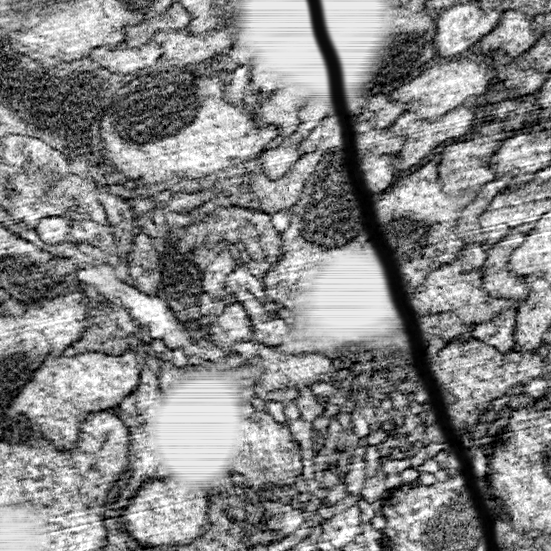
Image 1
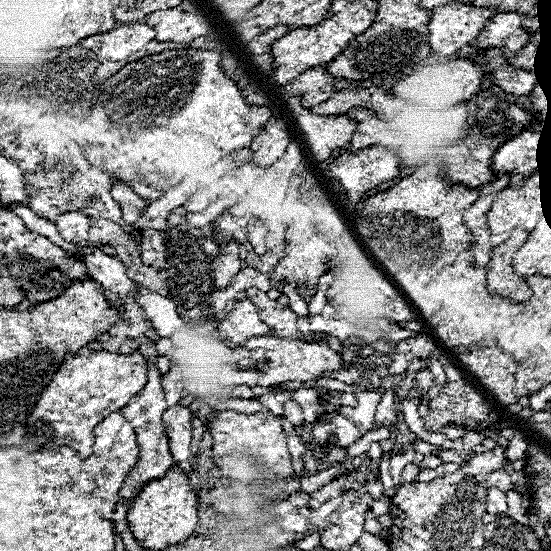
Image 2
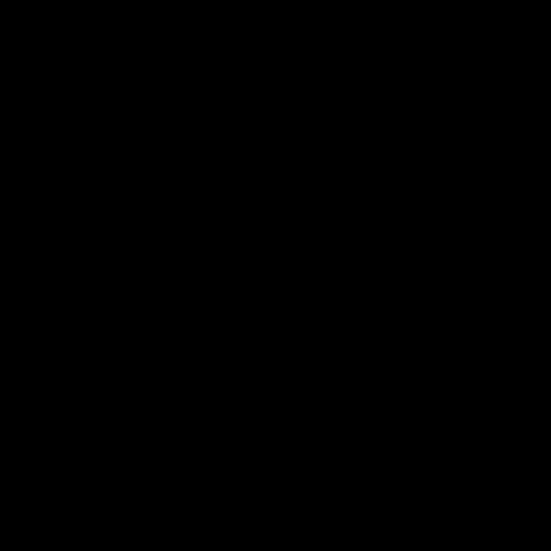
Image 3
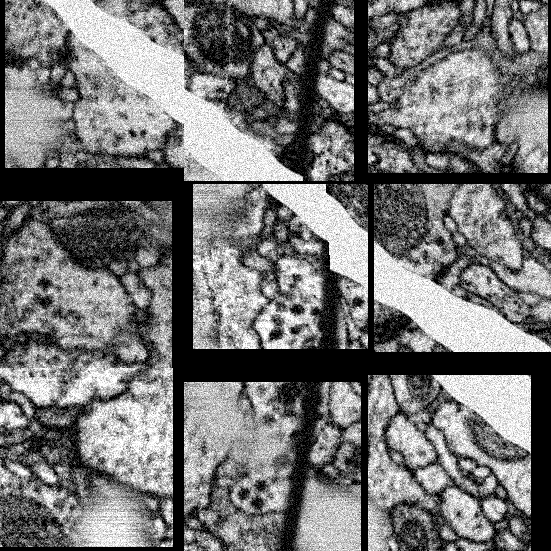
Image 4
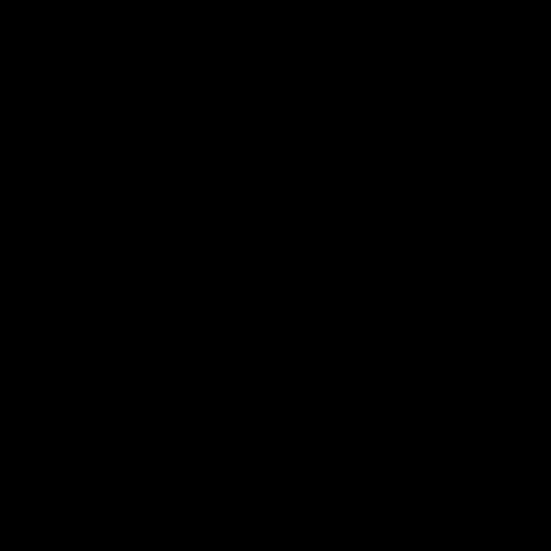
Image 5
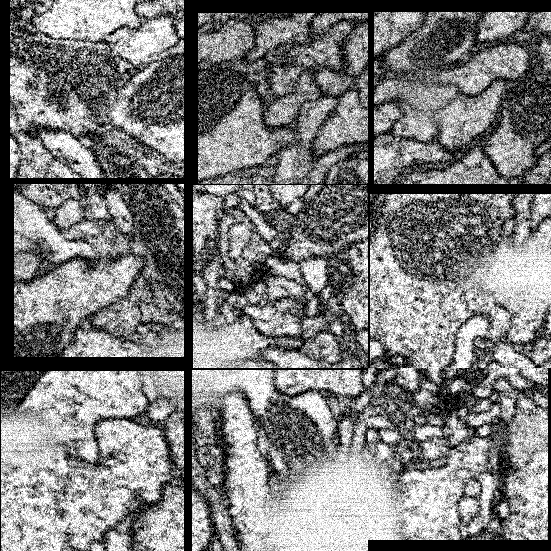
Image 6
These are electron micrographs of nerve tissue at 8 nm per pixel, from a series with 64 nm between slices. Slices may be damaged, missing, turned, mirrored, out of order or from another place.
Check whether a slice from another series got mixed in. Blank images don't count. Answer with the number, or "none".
4

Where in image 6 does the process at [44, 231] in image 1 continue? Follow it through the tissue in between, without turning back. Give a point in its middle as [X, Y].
[70, 214]

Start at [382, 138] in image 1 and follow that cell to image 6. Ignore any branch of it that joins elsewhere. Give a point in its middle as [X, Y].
[415, 125]

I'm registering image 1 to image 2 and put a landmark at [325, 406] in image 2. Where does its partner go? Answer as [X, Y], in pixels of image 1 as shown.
[321, 412]

